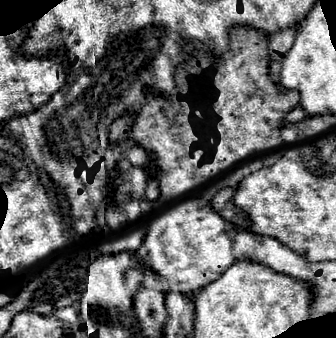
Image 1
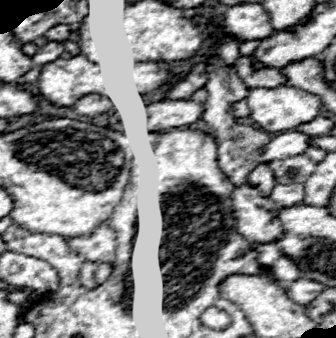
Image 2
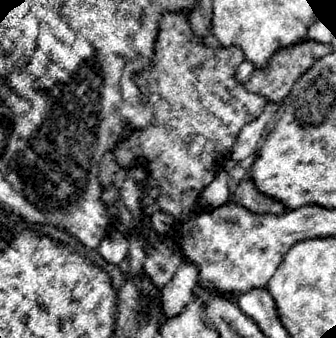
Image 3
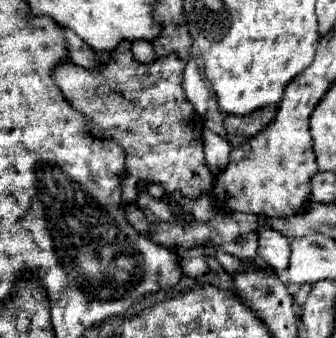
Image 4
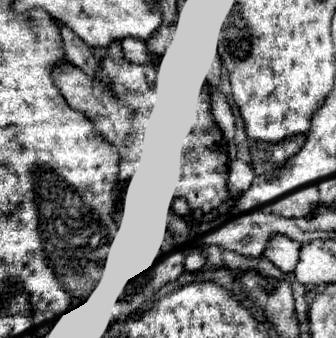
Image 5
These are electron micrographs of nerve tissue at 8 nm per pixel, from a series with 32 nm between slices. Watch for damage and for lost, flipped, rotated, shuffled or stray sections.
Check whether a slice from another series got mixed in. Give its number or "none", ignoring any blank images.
2

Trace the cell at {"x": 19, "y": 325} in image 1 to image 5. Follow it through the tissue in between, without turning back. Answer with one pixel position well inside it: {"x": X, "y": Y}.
{"x": 326, "y": 313}

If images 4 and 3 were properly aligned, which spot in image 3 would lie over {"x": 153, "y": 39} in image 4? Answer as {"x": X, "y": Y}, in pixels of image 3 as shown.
{"x": 258, "y": 74}

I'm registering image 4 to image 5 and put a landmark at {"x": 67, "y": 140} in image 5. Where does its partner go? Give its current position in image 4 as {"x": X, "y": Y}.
{"x": 72, "y": 141}

